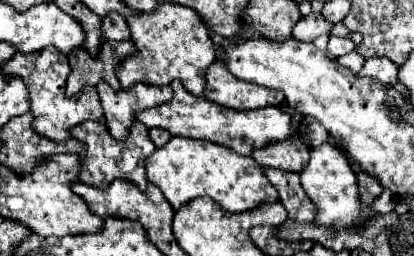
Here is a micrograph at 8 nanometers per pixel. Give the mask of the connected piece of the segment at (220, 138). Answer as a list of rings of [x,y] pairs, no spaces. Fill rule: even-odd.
[[[172,82],[170,86],[174,90],[174,98],[156,110],[138,112],[138,116],[136,116],[138,122],[146,124],[148,128],[168,130],[172,136],[200,138],[200,140],[222,144],[222,146],[230,146],[232,150],[236,150],[242,156],[250,156],[254,150],[264,148],[270,142],[284,142],[288,136],[294,136],[292,116],[282,114],[282,110],[277,106],[240,112],[240,110],[218,106],[216,102],[190,94],[182,86],[182,82]]]

